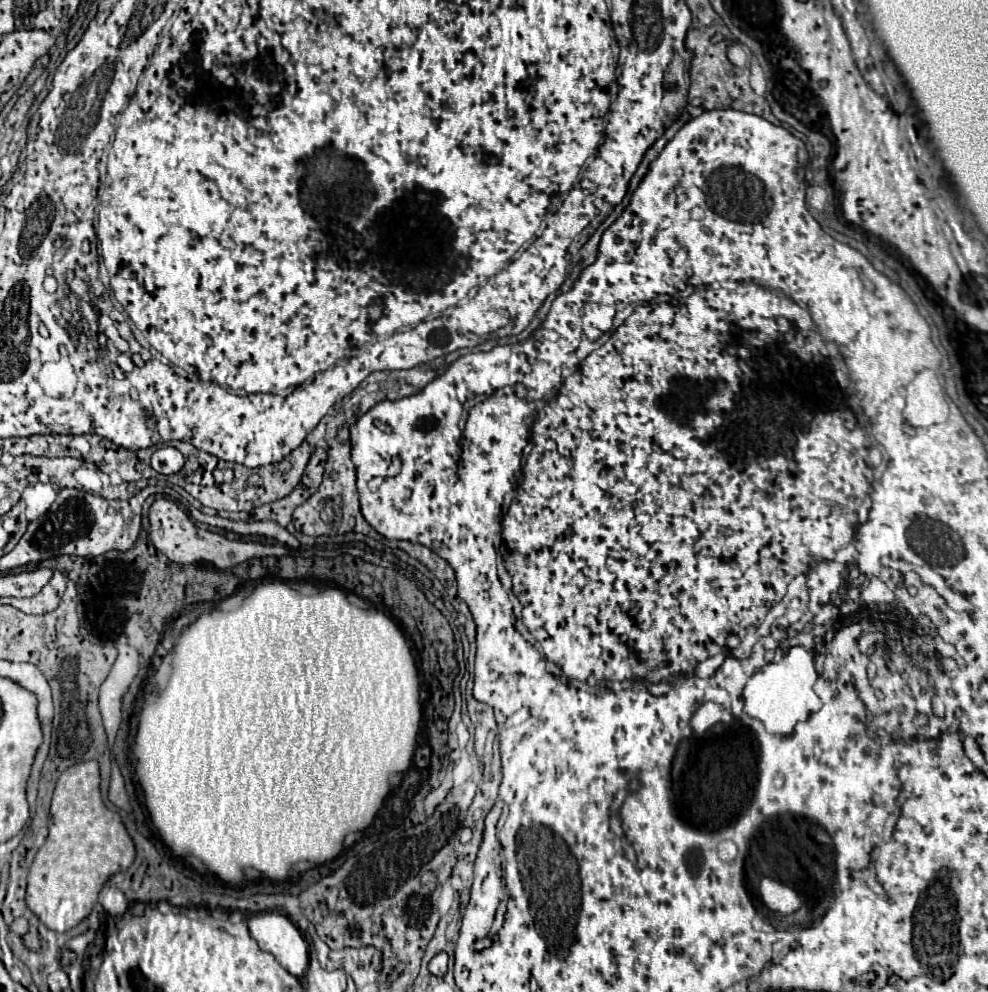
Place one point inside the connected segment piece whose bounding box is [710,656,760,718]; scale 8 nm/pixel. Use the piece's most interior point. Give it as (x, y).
(732, 676)

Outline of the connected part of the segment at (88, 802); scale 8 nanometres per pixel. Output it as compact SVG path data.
M96 760L74 764L60 774L50 810L50 834L30 866L26 906L50 930L66 932L92 912L106 880L130 868L136 850L118 812L108 810L102 802Z

